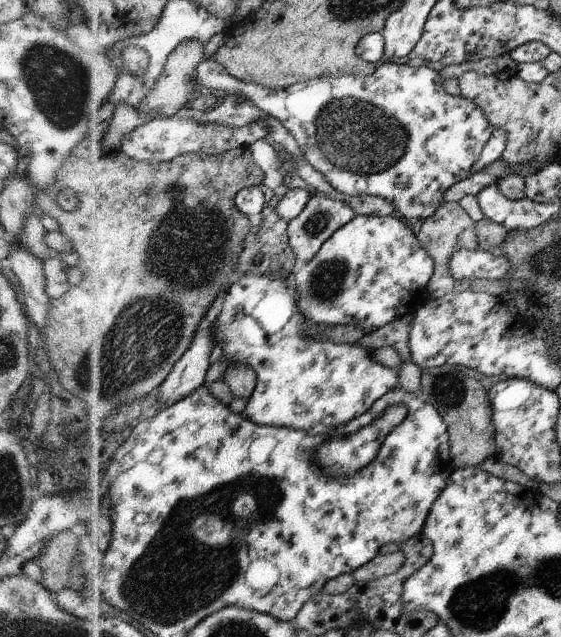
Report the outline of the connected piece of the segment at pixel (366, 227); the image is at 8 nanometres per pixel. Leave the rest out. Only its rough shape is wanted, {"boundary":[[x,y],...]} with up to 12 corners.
{"boundary":[[356,216],[294,276],[303,316],[365,334],[427,304],[409,221]]}

